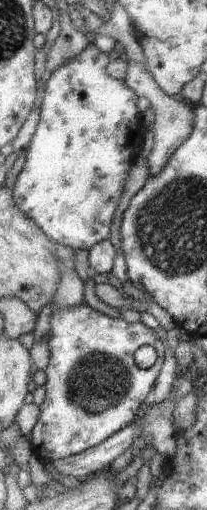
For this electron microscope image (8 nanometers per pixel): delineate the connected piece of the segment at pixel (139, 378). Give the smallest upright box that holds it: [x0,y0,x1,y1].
[30,305,167,463]

